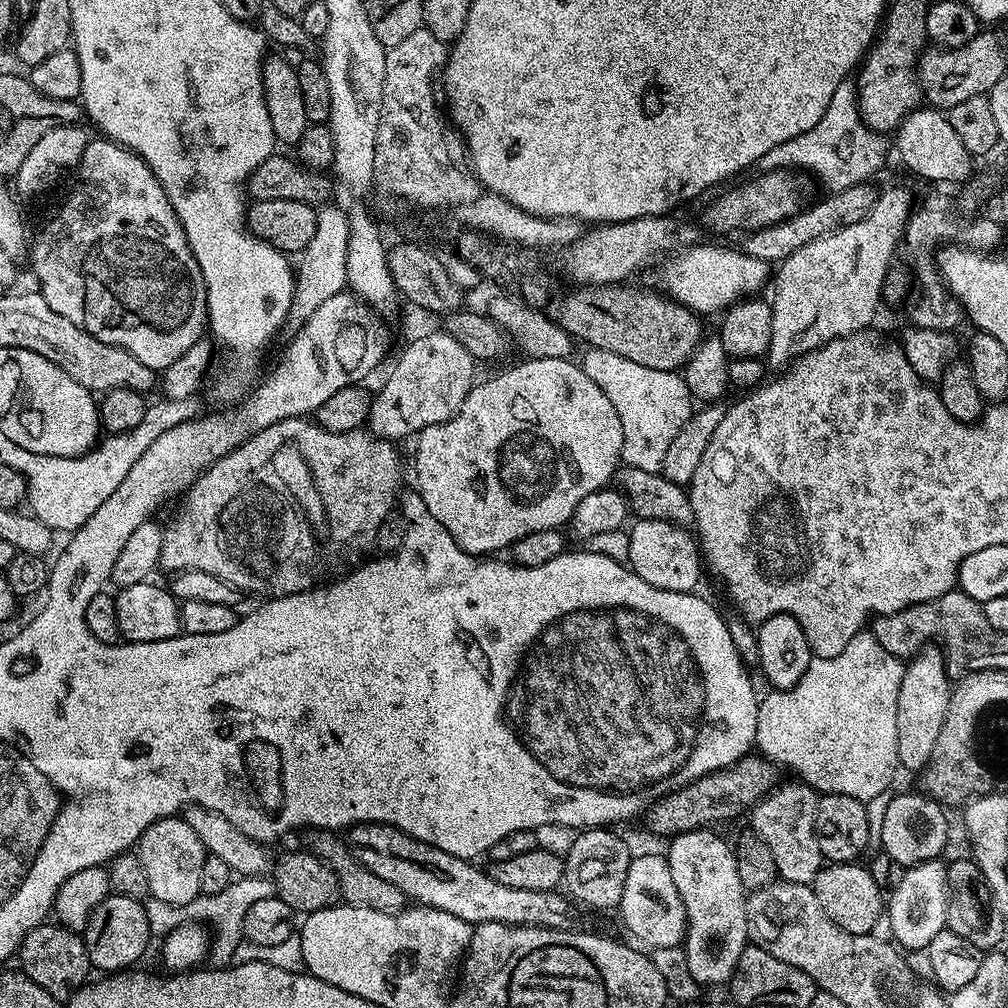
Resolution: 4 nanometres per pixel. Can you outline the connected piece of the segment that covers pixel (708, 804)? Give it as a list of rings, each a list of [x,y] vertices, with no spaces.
[[[763,754],[744,756],[729,767],[681,783],[677,792],[668,792],[665,796],[658,797],[649,806],[644,824],[654,835],[671,838],[681,832],[695,832],[716,826],[719,820],[732,820],[744,811],[745,815],[777,787],[776,770],[777,765]]]

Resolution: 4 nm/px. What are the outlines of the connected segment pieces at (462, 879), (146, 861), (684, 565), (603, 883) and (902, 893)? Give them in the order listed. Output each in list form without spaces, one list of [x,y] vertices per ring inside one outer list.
[[[353,823],[346,833],[347,843],[354,849],[356,861],[366,866],[366,870],[378,874],[378,878],[394,882],[394,886],[403,890],[405,897],[412,899],[413,896],[417,905],[441,908],[473,926],[486,922],[538,924],[542,928],[564,928],[567,925],[566,906],[553,893],[502,886],[494,882],[483,867],[475,868],[475,863],[461,856],[451,856],[426,842],[415,840],[393,824]]]
[[[179,815],[164,816],[145,830],[134,851],[146,870],[148,896],[167,904],[189,904],[201,895],[202,862],[206,851],[198,834]]]
[[[637,519],[636,525],[630,528],[630,554],[628,564],[650,586],[670,590],[671,592],[692,592],[700,580],[702,572],[702,553],[698,540],[691,531],[679,528],[679,523],[671,519],[642,520]]]
[[[601,826],[599,828],[590,828],[579,833],[580,836],[568,848],[566,855],[566,880],[576,887],[576,892],[592,908],[612,908],[619,909],[622,902],[622,890],[626,890],[626,870],[630,870],[633,849],[628,849],[628,844],[620,836],[615,836],[612,830]]]
[[[939,859],[909,867],[901,882],[889,893],[886,915],[892,926],[892,940],[905,951],[923,951],[934,940],[934,935],[945,929],[948,900],[945,874],[947,865]]]

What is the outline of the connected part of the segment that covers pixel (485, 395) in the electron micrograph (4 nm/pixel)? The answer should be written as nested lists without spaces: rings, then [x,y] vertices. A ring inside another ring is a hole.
[[[542,358],[541,360],[521,359],[521,364],[492,376],[489,380],[473,383],[455,415],[440,424],[431,425],[418,433],[420,441],[416,444],[416,484],[415,487],[422,494],[430,514],[446,526],[446,530],[454,539],[456,545],[465,552],[473,554],[496,554],[499,548],[511,549],[518,538],[526,538],[526,534],[534,534],[538,530],[551,528],[563,529],[571,519],[578,502],[586,498],[586,494],[594,494],[605,487],[615,477],[618,465],[621,463],[623,434],[622,424],[618,420],[618,413],[614,405],[606,398],[606,394],[586,376],[581,365],[571,359]]]

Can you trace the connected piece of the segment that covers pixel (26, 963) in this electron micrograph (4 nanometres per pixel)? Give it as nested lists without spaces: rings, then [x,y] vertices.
[[[45,922],[30,930],[20,943],[19,956],[19,967],[25,974],[38,982],[42,990],[46,990],[55,1000],[61,1002],[67,1001],[68,997],[84,987],[89,979],[90,965],[83,935],[63,928],[58,922]]]

